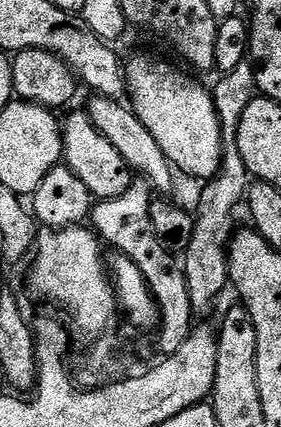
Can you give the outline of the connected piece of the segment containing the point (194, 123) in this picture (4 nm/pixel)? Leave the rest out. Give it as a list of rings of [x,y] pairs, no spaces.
[[[134,57],[125,62],[124,72],[128,104],[152,139],[160,143],[160,151],[164,151],[171,166],[179,174],[187,173],[190,177],[215,177],[222,165],[222,132],[211,90],[177,73],[166,61]]]

